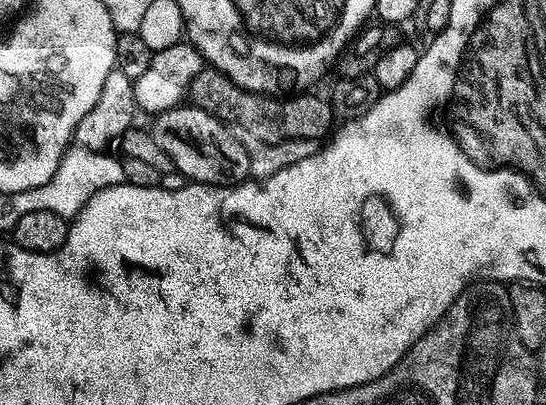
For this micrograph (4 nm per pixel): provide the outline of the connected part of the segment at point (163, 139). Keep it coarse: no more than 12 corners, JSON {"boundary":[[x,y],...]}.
{"boundary":[[180,103],[151,137],[188,182],[242,185],[248,146],[211,113]]}

